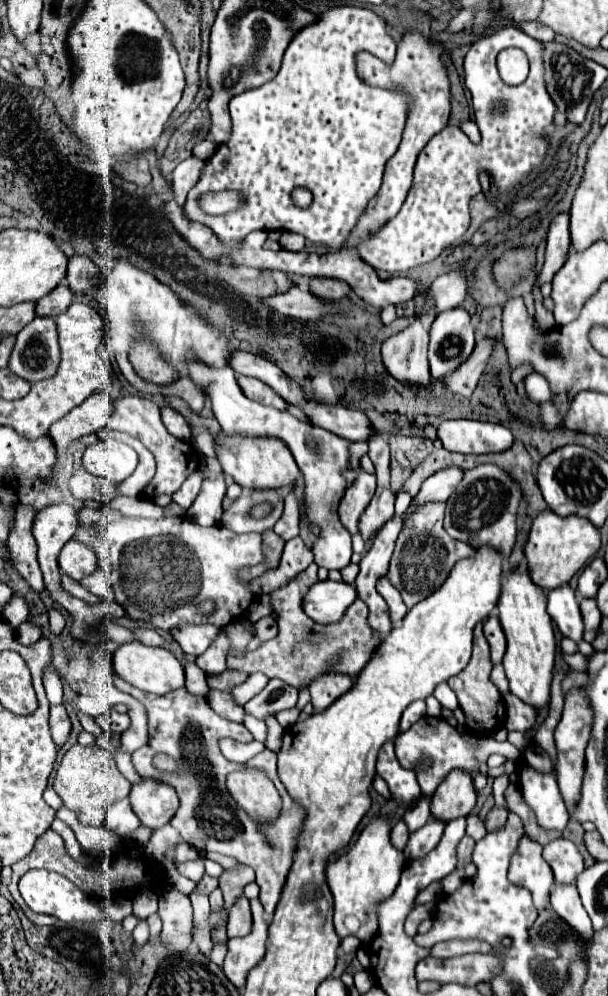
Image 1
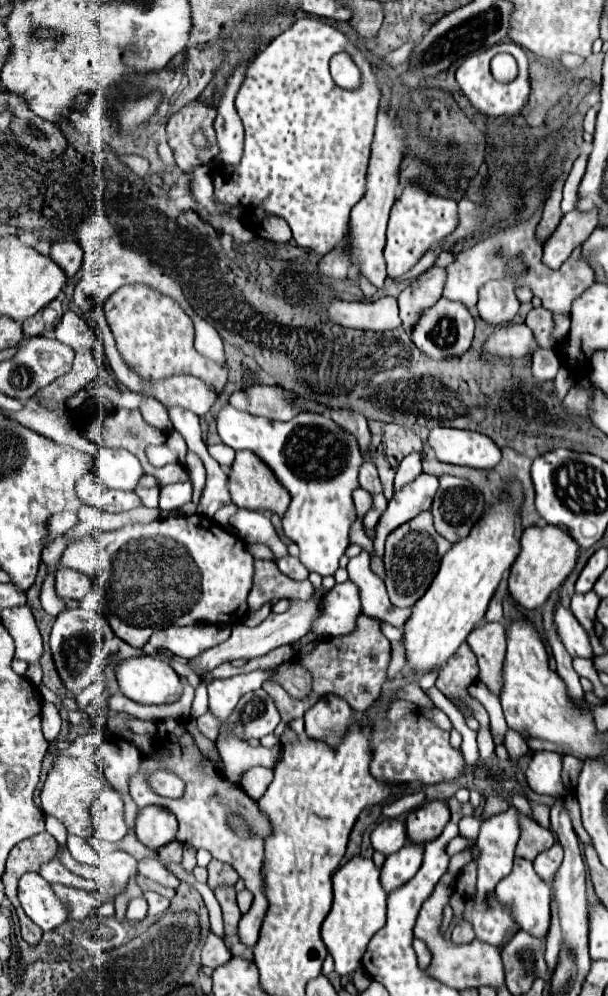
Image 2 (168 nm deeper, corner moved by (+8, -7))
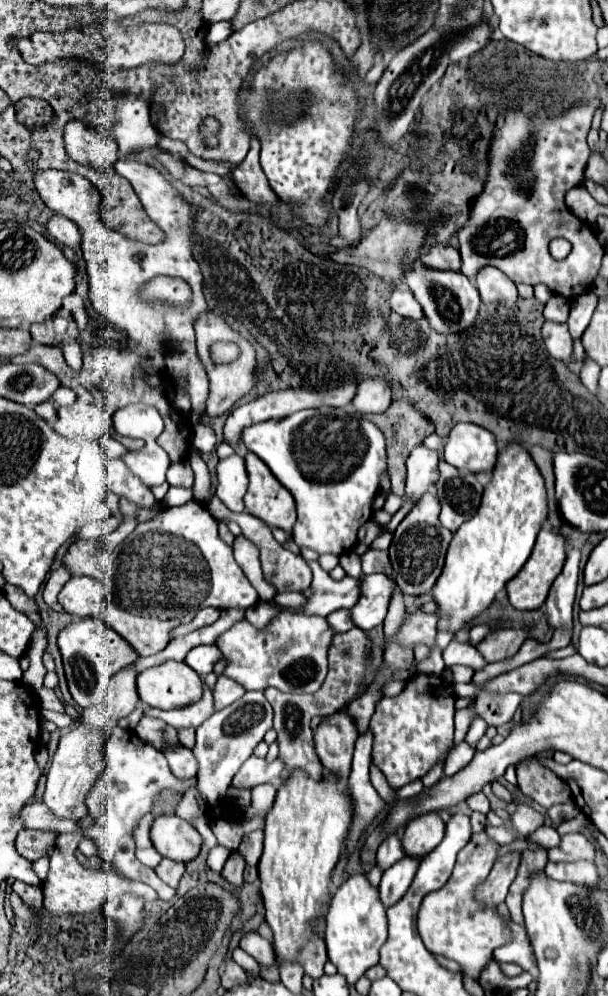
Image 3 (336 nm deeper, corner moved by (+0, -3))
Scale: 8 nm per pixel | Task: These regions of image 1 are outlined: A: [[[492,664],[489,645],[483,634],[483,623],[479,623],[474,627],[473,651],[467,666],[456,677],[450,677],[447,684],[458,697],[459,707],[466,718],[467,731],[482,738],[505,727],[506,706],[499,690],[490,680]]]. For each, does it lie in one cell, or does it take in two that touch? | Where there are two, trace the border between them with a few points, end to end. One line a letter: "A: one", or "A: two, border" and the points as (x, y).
A: one

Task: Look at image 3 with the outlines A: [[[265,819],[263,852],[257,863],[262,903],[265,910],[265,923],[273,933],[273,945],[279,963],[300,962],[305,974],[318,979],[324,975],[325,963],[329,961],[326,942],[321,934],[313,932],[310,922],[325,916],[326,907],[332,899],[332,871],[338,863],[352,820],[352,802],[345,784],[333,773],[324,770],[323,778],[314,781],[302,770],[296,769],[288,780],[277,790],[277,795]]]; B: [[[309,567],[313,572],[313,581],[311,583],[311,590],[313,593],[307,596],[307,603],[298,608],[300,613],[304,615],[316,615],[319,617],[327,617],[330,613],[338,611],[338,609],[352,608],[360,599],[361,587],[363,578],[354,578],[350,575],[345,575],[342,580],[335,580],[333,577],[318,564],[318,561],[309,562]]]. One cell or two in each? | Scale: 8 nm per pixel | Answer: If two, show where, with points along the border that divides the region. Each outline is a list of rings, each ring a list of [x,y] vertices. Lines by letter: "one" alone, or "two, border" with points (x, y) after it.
A: one
B: one

